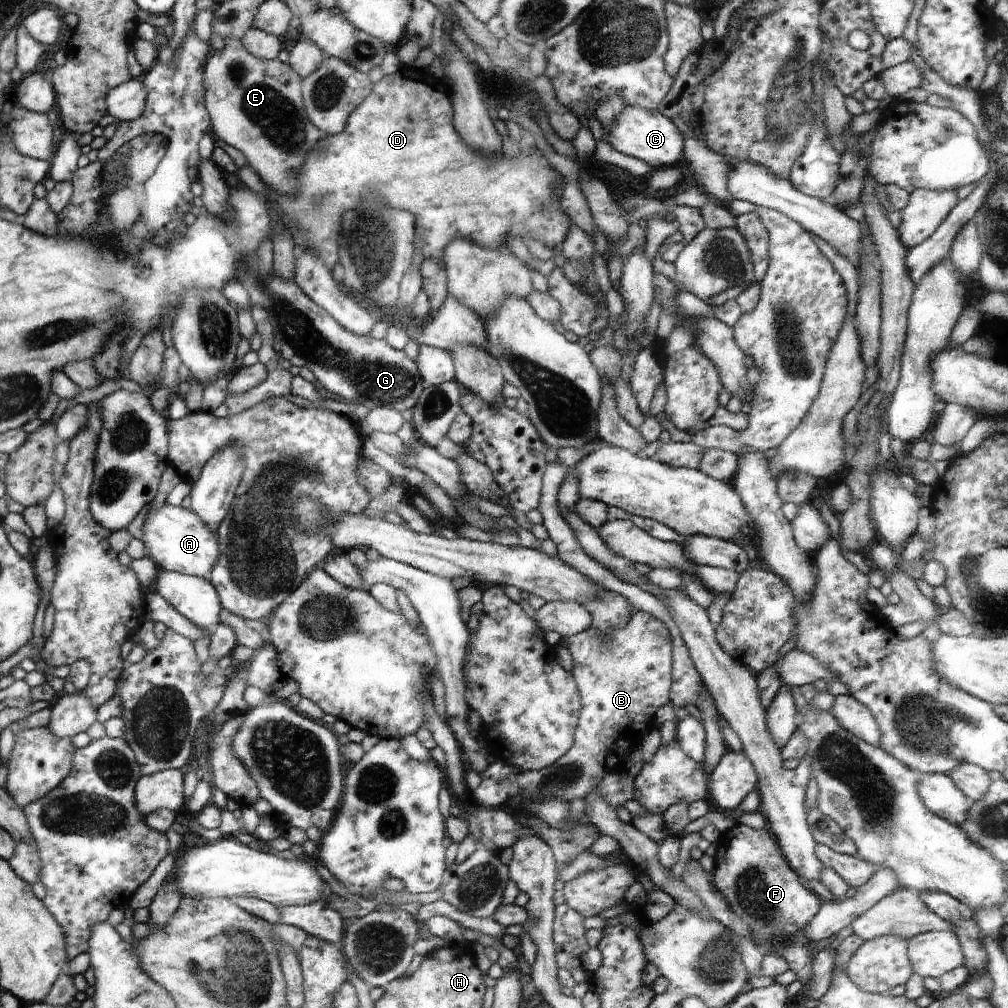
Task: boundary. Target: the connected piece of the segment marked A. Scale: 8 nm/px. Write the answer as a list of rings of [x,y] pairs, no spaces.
[[[165,503],[160,509],[153,511],[148,519],[144,516],[134,532],[142,539],[150,558],[160,569],[208,580],[222,554],[216,528],[208,526],[192,509],[181,505],[175,507]]]

